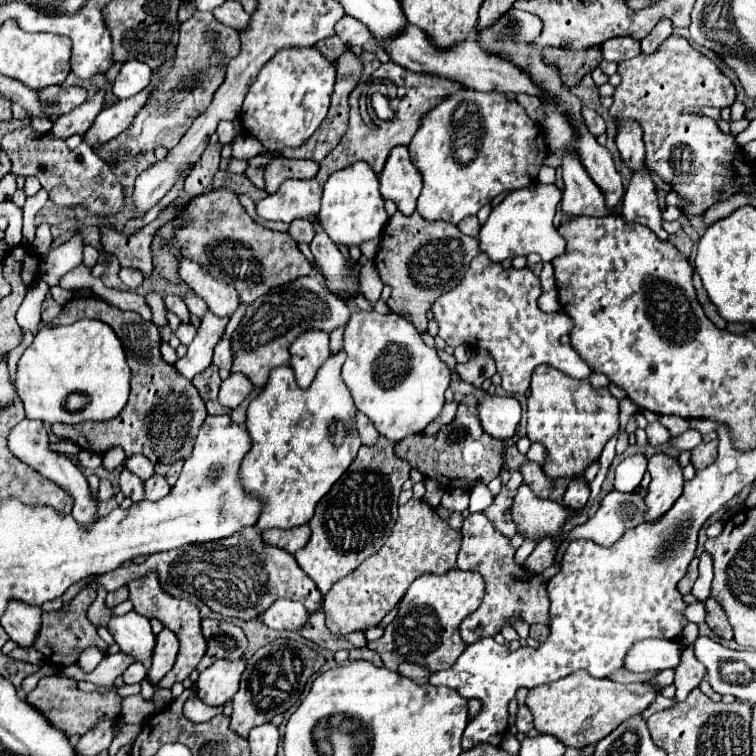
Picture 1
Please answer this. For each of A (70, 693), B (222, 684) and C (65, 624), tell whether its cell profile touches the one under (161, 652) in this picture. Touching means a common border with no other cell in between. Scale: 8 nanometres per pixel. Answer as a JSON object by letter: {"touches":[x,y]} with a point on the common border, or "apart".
{"A":"apart","B":"apart","C":"apart"}

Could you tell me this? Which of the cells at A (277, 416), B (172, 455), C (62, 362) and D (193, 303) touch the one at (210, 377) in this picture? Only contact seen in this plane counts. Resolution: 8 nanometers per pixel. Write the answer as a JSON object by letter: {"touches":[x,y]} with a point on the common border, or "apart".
{"A":"apart","B":{"touches":[197,391]},"C":"apart","D":"apart"}

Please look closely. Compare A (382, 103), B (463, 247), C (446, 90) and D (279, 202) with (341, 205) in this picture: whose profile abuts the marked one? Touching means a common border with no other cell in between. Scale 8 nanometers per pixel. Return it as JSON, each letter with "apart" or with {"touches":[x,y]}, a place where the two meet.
{"A":"apart","B":{"touches":[384,226]},"C":{"touches":[352,164]},"D":{"touches":[320,199]}}

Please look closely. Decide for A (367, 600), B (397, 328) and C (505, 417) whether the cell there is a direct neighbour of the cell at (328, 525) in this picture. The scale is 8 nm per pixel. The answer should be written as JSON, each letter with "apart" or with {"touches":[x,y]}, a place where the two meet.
{"A":{"touches":[368,556]},"B":{"touches":[387,439]},"C":"apart"}

